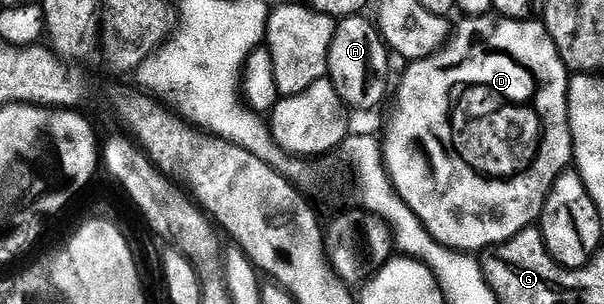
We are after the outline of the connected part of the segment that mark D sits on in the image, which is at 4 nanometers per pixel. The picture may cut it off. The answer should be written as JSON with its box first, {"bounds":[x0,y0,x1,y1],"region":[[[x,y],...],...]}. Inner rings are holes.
{"bounds":[385,20,573,252],"region":[[[491,20],[480,21],[483,23],[472,32],[467,51],[452,66],[439,70],[434,57],[408,65],[399,86],[395,135],[385,142],[386,170],[400,200],[420,218],[436,241],[460,252],[490,250],[517,236],[517,232],[534,227],[543,214],[545,200],[557,176],[573,162],[567,111],[569,71],[547,27],[539,20],[487,21]],[[533,58],[545,62],[535,64],[539,66],[541,76],[545,76],[545,82],[549,82],[547,68],[553,66],[555,120],[549,120],[549,138],[545,138],[547,128],[541,112],[541,78],[523,64],[533,62]],[[495,120],[503,126],[505,138],[499,144],[505,146],[469,146],[469,152],[461,152],[461,162],[467,162],[471,176],[477,176],[479,180],[469,180],[467,176],[461,176],[463,172],[451,170],[453,154],[449,144],[455,148],[457,144],[461,146],[461,140],[467,134],[489,130]],[[435,166],[439,176],[435,176]],[[485,182],[497,186],[493,188]]]}

